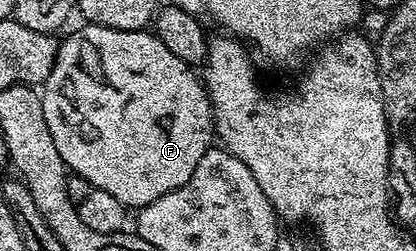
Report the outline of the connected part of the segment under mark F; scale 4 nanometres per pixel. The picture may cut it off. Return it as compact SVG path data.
M96 23L83 25L68 40L60 43L60 51L56 54L56 64L50 73L50 77L45 79L42 84L42 109L46 117L46 125L50 125L50 137L54 137L54 145L58 145L58 153L67 170L73 175L86 177L90 181L93 189L110 193L113 197L118 197L122 205L129 209L139 209L150 205L150 201L158 201L166 193L186 185L198 169L198 161L210 150L214 143L214 124L212 121L212 102L208 99L208 90L204 88L201 76L196 75L189 64L178 61L166 45L157 39L151 30L142 31L123 31L122 29L110 29L109 27L100 27Z

